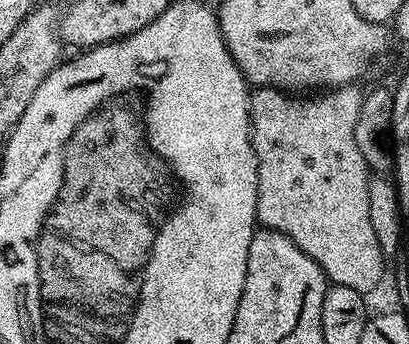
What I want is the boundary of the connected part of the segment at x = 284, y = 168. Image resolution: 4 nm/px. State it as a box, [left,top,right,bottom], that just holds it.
[250,85,384,295]

